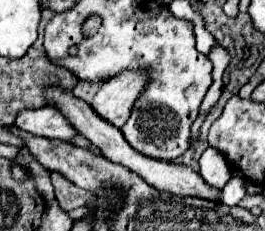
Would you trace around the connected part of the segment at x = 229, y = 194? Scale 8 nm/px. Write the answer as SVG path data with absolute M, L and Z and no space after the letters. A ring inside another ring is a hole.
M235 176L235 178L231 178L231 180L227 182L227 186L221 190L217 202L225 204L225 206L235 206L243 196L245 196L243 178L241 178L241 176Z

